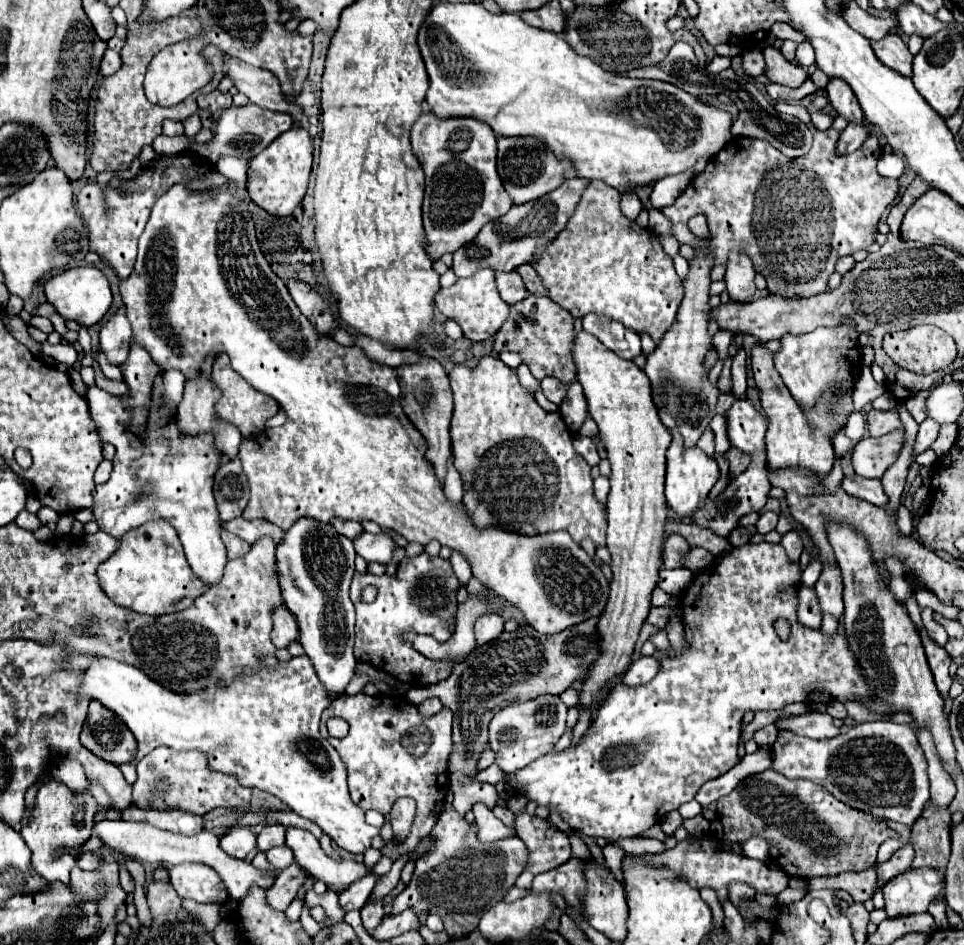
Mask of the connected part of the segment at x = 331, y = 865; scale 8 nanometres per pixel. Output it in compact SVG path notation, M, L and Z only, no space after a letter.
M287 828L285 840L295 854L295 862L307 868L307 872L313 878L323 880L327 886L337 886L345 890L357 878L371 874L361 862L353 862L353 860L333 862L331 858L327 858L319 846L319 840L309 830Z

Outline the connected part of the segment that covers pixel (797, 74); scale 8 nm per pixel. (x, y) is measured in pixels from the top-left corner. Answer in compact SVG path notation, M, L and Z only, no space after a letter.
M769 46L769 48L763 50L763 54L765 54L765 64L767 64L765 66L765 76L771 82L791 86L791 88L797 88L797 86L801 86L805 82L807 72L801 66L787 62L779 48Z

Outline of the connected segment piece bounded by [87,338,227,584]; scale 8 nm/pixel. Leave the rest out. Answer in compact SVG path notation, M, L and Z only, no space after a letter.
M131 340L129 356L123 364L119 364L123 382L127 384L129 392L125 396L113 396L95 384L87 390L87 402L91 408L91 418L99 426L99 434L105 442L111 442L117 448L117 454L113 458L113 472L111 478L95 486L93 490L93 520L99 524L99 530L111 534L113 538L121 538L127 530L137 528L149 520L167 520L179 534L185 556L193 568L193 572L209 584L217 584L221 580L227 556L225 546L221 542L221 520L217 512L217 502L213 496L213 480L221 464L221 452L215 448L215 436L213 434L183 434L177 426L175 412L169 410L163 402L163 372L153 362L149 352Z

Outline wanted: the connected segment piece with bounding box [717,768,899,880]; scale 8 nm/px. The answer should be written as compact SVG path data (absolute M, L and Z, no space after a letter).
M765 770L741 782L729 796L717 800L725 838L745 842L761 836L769 844L771 864L793 878L837 876L841 872L867 870L877 862L877 850L887 838L899 834L885 820L839 802L823 786L805 780L787 780L775 770Z

